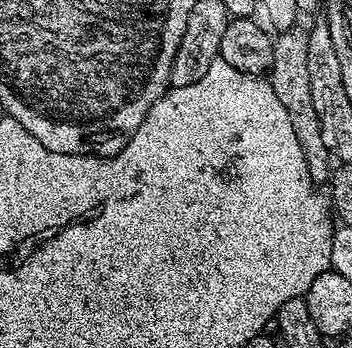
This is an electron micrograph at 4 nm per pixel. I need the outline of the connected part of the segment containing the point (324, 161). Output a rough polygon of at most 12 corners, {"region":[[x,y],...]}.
{"region":[[307,29],[274,38],[269,74],[312,178],[333,157],[309,92]]}

